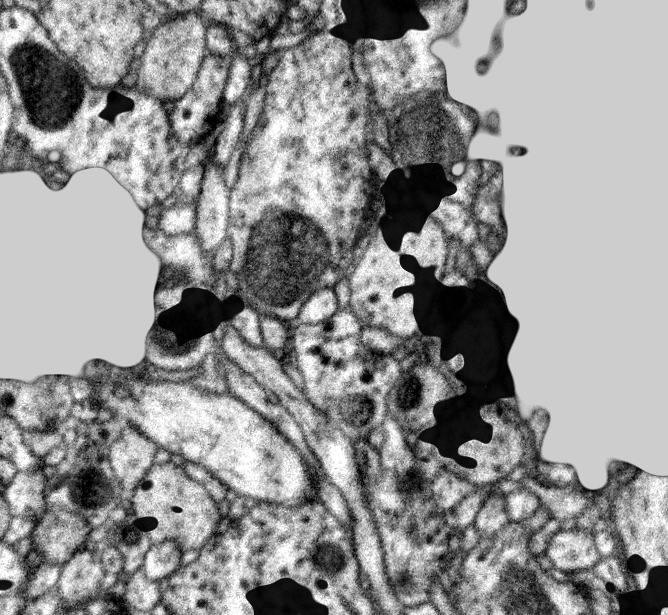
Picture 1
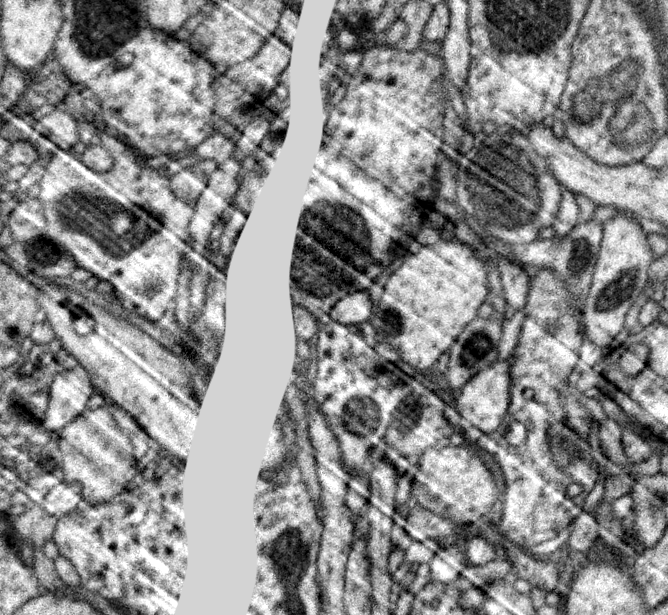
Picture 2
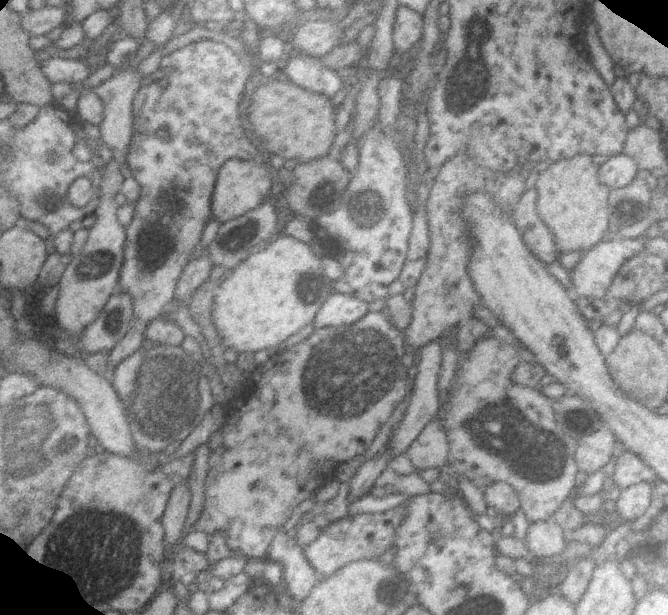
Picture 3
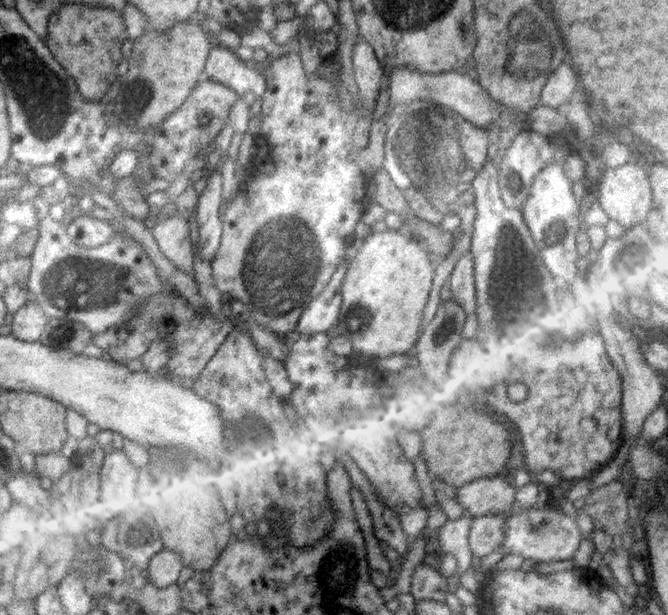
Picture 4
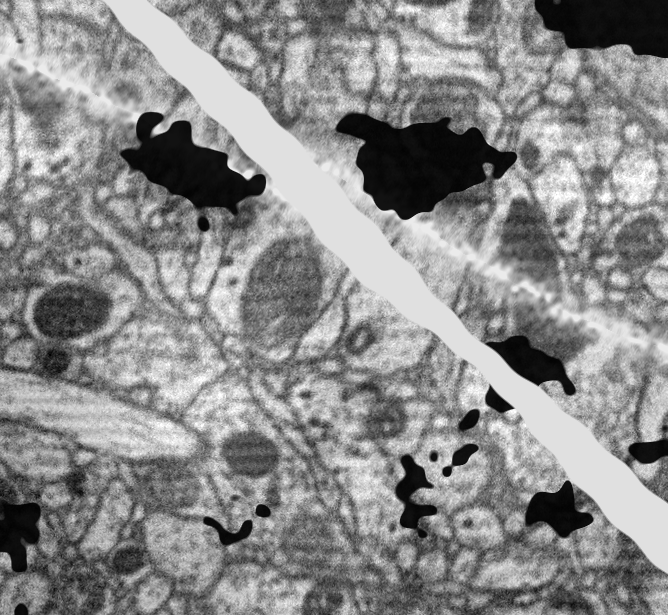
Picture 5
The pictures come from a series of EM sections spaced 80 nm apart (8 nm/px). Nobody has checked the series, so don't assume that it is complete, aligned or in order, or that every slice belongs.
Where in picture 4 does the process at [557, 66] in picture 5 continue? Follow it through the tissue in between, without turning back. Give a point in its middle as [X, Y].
[560, 89]

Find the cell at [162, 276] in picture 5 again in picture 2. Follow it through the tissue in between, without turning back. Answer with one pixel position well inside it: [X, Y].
[188, 185]

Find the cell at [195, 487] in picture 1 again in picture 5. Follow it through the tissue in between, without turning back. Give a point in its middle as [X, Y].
[188, 548]

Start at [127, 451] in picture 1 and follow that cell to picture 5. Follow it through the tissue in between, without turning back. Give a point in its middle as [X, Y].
[116, 507]

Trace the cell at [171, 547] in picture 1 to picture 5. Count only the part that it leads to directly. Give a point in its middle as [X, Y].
[153, 593]

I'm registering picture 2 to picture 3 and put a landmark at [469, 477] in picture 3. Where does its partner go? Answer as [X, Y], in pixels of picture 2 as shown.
[142, 171]

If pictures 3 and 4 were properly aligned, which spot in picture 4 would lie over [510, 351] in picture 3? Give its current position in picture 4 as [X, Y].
[152, 363]

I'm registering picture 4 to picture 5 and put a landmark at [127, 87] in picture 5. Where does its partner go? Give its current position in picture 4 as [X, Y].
[145, 79]

